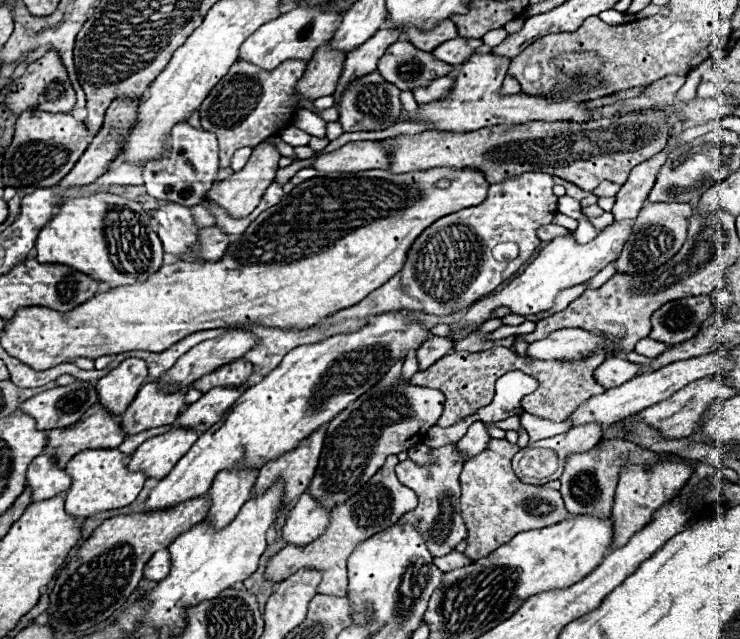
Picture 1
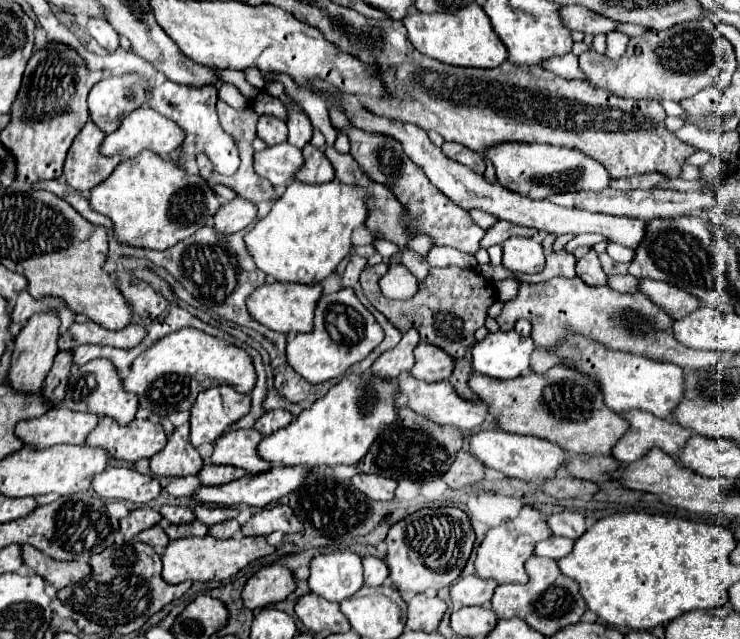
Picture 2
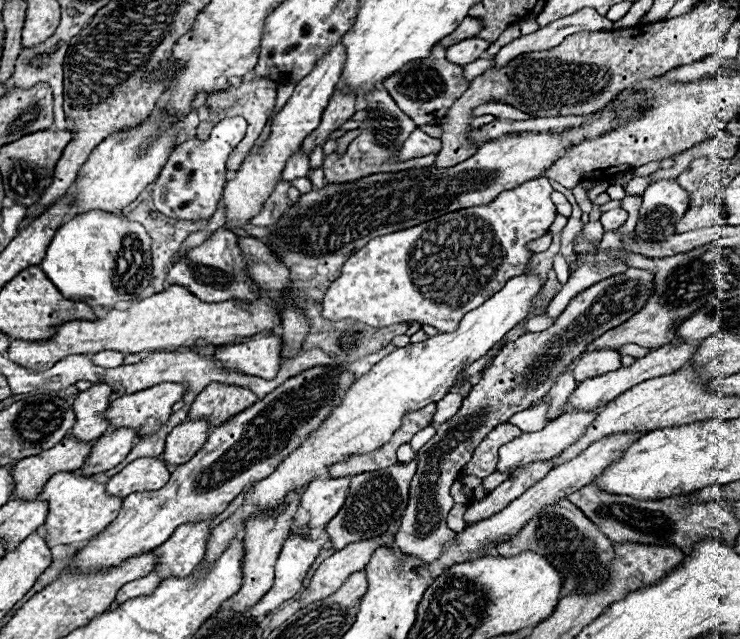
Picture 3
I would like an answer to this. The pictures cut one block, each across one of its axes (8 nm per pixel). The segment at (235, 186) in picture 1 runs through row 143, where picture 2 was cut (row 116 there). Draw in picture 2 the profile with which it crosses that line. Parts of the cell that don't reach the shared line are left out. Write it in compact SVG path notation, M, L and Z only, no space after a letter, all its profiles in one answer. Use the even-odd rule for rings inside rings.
M260 116L258 136L260 136L268 146L286 142L286 134L288 134L288 130L284 130L284 120L274 118L274 116Z

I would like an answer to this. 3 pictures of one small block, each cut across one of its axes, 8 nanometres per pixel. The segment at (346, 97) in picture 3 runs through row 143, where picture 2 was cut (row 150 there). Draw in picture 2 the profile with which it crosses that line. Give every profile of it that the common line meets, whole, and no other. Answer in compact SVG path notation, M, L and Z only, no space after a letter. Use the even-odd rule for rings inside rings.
M312 144L304 146L304 160L306 164L302 166L302 170L296 174L296 180L300 182L310 182L310 184L322 184L322 182L330 182L336 178L334 166L332 162L326 158L324 148L316 148Z

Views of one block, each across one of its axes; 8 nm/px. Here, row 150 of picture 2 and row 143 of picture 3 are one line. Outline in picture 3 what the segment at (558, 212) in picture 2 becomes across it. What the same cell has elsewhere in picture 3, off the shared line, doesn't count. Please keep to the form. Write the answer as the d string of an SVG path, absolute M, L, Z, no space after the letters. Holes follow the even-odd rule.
M416 128L416 132L412 132L412 136L404 142L404 146L400 150L400 160L410 160L410 158L428 156L428 154L438 154L440 146L442 146L442 142L438 138L430 138L428 134L424 134L422 130Z

